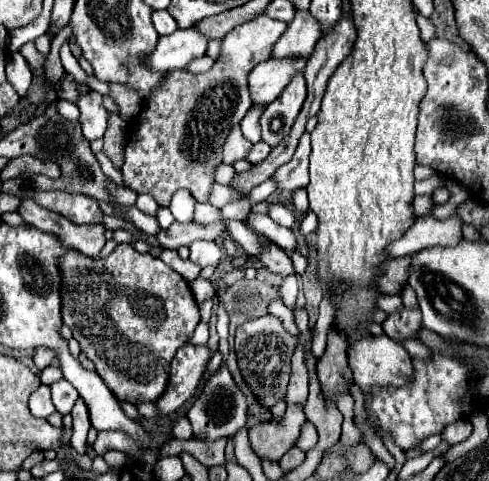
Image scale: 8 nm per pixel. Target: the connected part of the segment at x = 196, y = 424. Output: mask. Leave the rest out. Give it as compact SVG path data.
M226 367L218 369L218 373L204 385L202 395L188 411L188 419L194 429L194 439L202 441L216 441L220 437L230 437L246 425L246 399L232 381L232 375Z

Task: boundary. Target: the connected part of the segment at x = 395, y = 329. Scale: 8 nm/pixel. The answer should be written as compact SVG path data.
M404 309L400 313L388 315L382 323L386 335L398 343L406 339L418 339L418 331L422 327L422 313L420 309Z

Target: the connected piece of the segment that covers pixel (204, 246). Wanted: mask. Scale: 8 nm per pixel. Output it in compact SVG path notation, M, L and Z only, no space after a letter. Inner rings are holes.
M194 241L190 245L190 261L208 267L208 265L218 265L222 259L222 249L214 241Z

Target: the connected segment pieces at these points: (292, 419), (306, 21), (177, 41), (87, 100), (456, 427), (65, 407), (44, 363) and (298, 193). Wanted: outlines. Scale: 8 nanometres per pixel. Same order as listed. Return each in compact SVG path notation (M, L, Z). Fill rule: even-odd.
M292 407L292 409L286 409L286 415L284 415L282 423L278 423L278 425L258 423L258 425L250 427L248 437L250 437L252 451L260 459L278 463L282 459L282 455L296 445L304 421L306 421L304 411L298 407Z
M296 11L294 21L288 25L286 33L278 39L274 45L272 57L282 59L282 57L308 57L320 39L318 33L318 21L310 17L310 11Z
M196 27L190 29L178 29L172 35L160 37L158 47L148 57L148 67L152 71L174 71L174 69L186 69L186 65L202 57L208 49L208 37L198 31Z
M78 83L78 91L80 91L80 97L76 105L80 109L78 121L82 125L82 133L86 135L88 141L100 139L108 125L108 111L102 105L102 95L84 83Z
M458 420L457 422L452 423L452 425L448 425L448 427L442 431L442 439L448 441L450 445L456 445L456 443L468 439L472 431L473 426L470 421L467 423L463 420Z
M64 379L52 383L50 389L52 389L52 403L54 403L56 411L60 411L62 415L70 413L76 399L78 399L78 391L70 383L66 383Z
M38 347L36 353L34 353L34 363L36 363L36 367L42 371L42 369L46 369L46 367L52 363L54 357L56 357L56 355L54 355L50 349L46 349L46 347Z
M296 189L292 193L292 205L296 209L298 215L306 215L308 211L308 197L306 197L306 189Z

